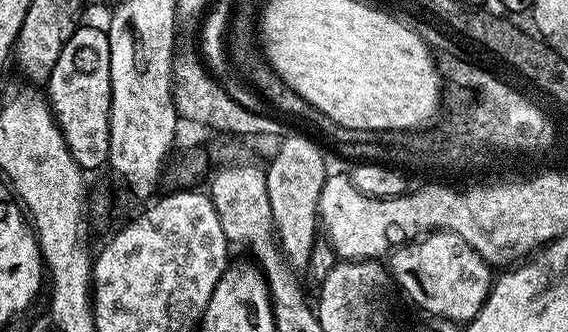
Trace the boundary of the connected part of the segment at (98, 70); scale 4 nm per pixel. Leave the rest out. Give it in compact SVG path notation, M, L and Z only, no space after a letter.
M81 25L71 31L68 43L54 64L54 72L46 83L46 97L52 108L52 115L60 126L62 136L85 172L102 167L108 160L110 148L110 44L107 33L96 26Z

